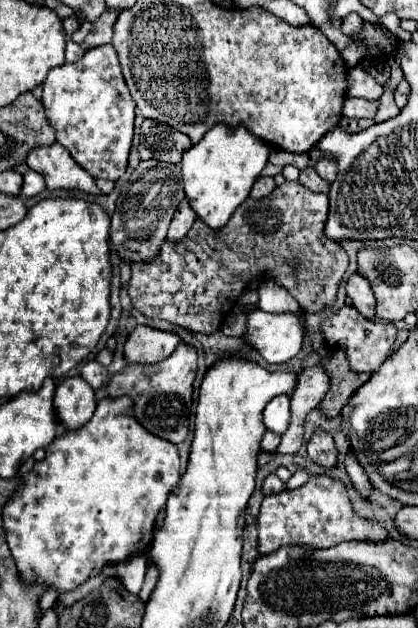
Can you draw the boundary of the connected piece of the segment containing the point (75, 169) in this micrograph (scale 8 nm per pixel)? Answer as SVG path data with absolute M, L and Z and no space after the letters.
M59 143L47 145L47 147L35 147L35 151L27 153L29 169L43 175L47 189L79 189L91 195L101 195L97 189L93 177L71 159L69 151L65 147L59 147Z

